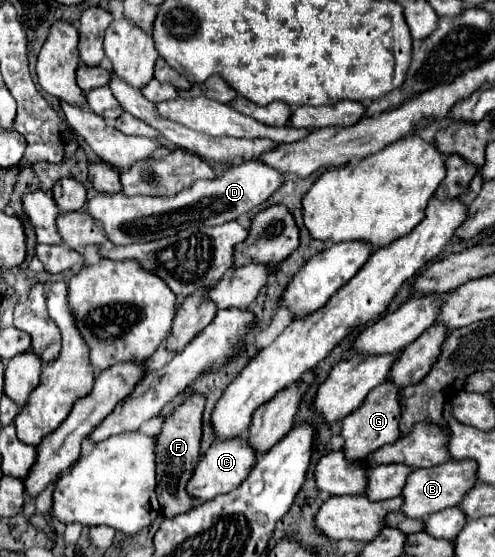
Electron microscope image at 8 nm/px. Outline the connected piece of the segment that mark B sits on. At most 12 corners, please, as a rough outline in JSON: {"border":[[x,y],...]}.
{"border":[[473,460],[415,470],[403,512],[427,518],[459,506],[475,486]]}

